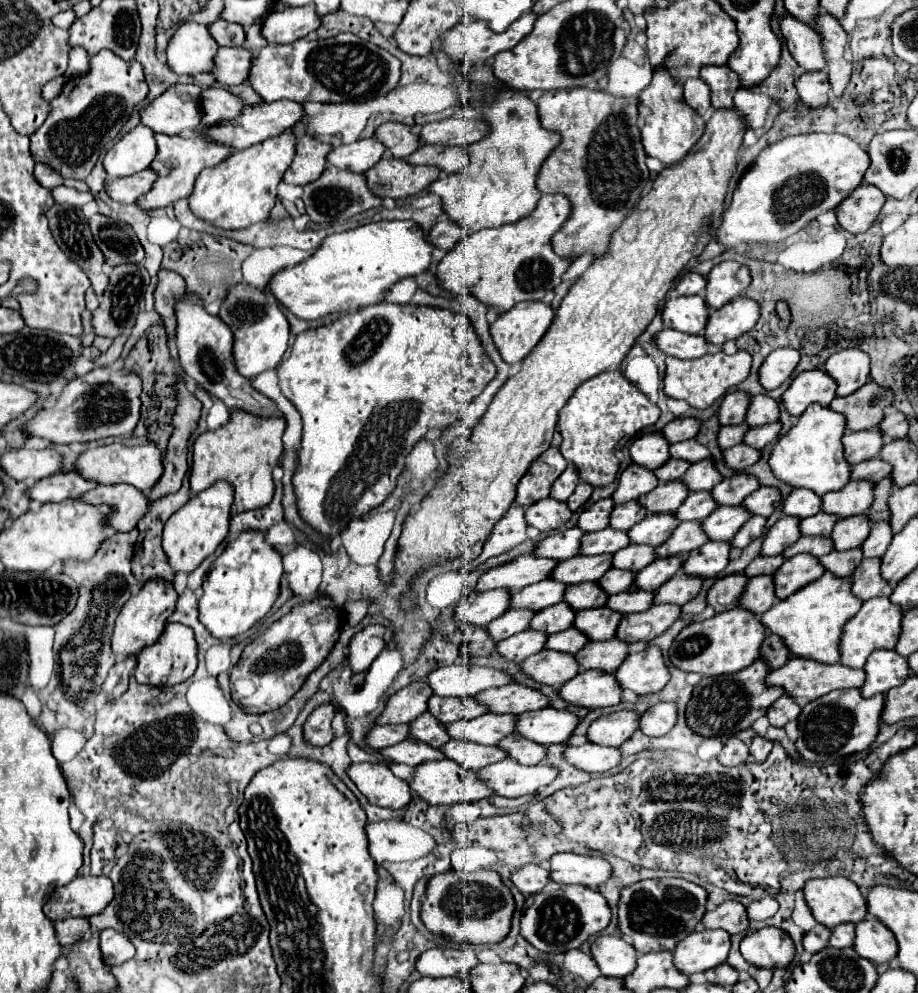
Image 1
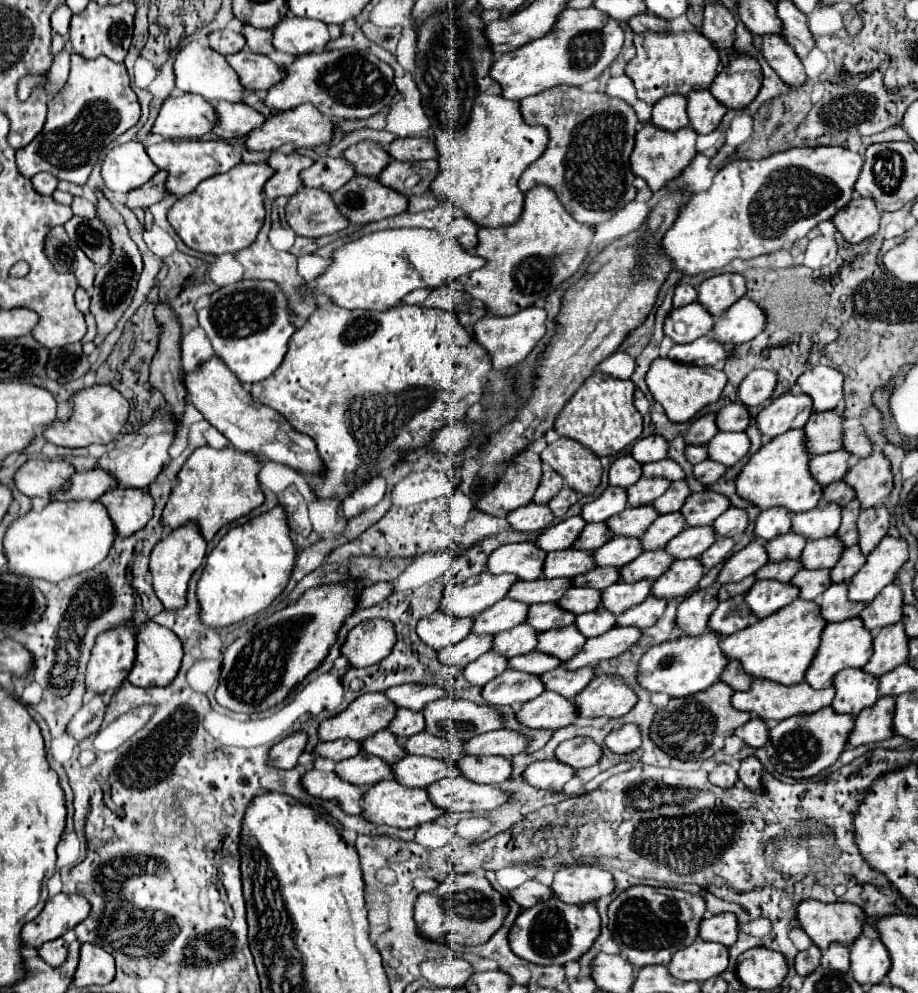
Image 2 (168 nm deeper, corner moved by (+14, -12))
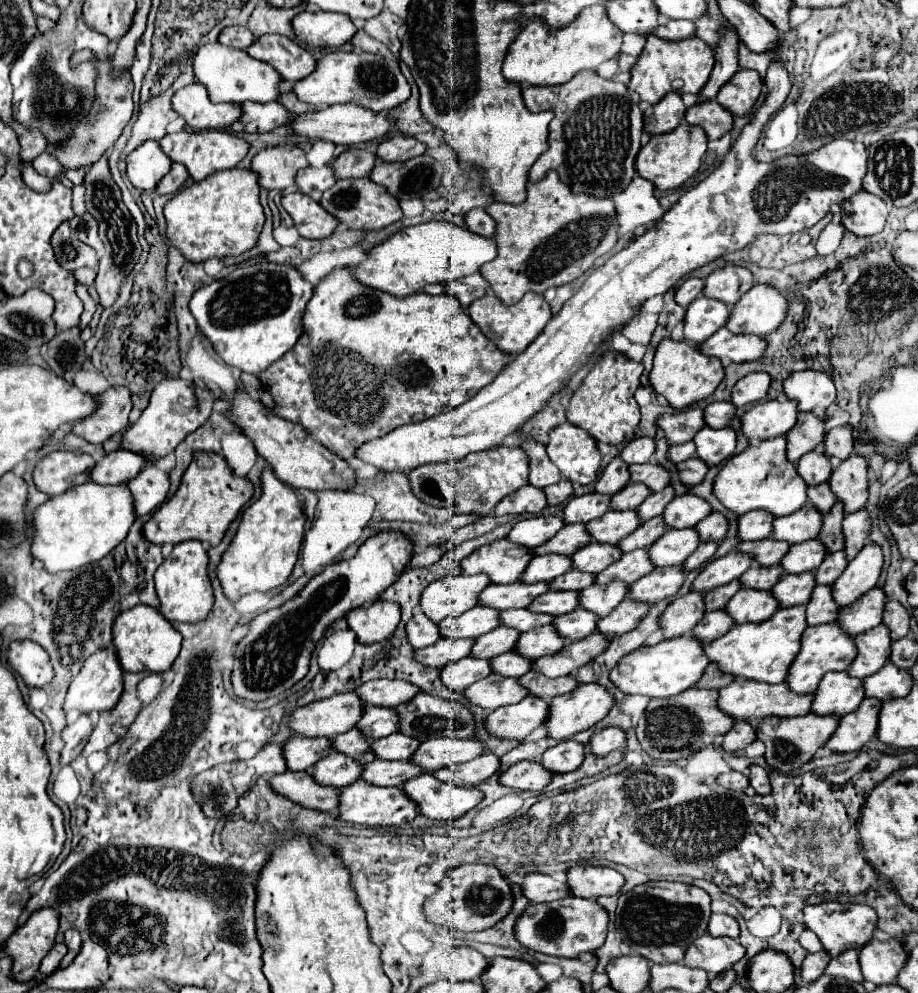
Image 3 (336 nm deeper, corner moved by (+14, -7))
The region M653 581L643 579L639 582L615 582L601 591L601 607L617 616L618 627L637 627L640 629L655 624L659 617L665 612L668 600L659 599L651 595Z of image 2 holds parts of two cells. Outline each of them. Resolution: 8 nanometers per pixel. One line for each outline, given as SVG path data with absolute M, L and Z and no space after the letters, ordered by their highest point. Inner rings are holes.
M647 579L634 583L615 582L601 591L601 607L618 617L651 596L652 583L653 581Z
M653 595L637 604L633 608L626 610L617 617L618 627L637 627L640 629L650 627L655 624L659 617L665 612L668 600L659 599Z

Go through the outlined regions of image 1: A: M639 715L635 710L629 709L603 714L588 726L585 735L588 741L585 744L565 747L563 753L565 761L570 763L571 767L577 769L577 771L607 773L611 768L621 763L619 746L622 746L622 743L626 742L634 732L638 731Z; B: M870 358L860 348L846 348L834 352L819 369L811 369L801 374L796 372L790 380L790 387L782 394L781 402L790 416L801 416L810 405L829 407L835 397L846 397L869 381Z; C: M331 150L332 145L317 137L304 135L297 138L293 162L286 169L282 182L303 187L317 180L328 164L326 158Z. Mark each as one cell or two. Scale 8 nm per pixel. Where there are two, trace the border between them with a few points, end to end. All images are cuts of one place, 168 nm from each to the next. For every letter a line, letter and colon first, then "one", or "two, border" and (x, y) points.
A: two, border (588, 741), (603, 745), (618, 748)
B: two, border (822, 367), (835, 383), (834, 392), (836, 396)
C: one

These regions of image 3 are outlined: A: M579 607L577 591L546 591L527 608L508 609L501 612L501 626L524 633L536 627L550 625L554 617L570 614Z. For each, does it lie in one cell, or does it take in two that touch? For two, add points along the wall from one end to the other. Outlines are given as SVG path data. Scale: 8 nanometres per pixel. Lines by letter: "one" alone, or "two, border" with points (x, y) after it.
A: two, border (526, 608), (533, 612), (554, 616)

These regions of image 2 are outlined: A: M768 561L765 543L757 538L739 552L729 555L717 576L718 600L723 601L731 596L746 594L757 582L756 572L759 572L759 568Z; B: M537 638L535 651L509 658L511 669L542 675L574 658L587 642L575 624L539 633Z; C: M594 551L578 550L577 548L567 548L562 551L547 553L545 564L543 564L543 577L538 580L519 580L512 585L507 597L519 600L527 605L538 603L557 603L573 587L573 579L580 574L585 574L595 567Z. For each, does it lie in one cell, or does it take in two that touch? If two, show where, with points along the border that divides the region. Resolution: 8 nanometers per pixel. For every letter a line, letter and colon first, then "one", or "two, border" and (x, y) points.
A: two, border (755, 575), (750, 574), (738, 581), (726, 582), (719, 586)
B: two, border (535, 650), (554, 655), (561, 662)
C: two, border (543, 577), (570, 577), (572, 579)

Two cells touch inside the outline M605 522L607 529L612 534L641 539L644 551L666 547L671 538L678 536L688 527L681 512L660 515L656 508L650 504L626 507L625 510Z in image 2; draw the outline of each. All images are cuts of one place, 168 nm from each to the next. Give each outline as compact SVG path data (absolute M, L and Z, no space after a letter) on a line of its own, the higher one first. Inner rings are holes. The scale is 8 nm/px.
M647 504L644 506L626 507L625 510L605 522L607 523L607 529L612 534L641 539L658 516L660 514L656 508Z
M679 511L658 516L641 538L644 551L666 547L671 538L678 536L687 527L688 523Z

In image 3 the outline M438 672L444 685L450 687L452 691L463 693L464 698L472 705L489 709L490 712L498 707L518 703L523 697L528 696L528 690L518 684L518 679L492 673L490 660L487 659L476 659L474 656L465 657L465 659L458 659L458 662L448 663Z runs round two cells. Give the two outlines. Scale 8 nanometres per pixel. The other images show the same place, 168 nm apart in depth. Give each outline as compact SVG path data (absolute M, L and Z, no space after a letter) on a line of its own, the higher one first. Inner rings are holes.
M469 656L458 659L458 662L448 663L438 672L444 685L450 687L452 691L463 693L466 687L490 675L490 660Z
M491 672L484 679L466 687L463 694L472 705L492 712L498 707L518 703L528 696L528 690L518 684L518 679Z

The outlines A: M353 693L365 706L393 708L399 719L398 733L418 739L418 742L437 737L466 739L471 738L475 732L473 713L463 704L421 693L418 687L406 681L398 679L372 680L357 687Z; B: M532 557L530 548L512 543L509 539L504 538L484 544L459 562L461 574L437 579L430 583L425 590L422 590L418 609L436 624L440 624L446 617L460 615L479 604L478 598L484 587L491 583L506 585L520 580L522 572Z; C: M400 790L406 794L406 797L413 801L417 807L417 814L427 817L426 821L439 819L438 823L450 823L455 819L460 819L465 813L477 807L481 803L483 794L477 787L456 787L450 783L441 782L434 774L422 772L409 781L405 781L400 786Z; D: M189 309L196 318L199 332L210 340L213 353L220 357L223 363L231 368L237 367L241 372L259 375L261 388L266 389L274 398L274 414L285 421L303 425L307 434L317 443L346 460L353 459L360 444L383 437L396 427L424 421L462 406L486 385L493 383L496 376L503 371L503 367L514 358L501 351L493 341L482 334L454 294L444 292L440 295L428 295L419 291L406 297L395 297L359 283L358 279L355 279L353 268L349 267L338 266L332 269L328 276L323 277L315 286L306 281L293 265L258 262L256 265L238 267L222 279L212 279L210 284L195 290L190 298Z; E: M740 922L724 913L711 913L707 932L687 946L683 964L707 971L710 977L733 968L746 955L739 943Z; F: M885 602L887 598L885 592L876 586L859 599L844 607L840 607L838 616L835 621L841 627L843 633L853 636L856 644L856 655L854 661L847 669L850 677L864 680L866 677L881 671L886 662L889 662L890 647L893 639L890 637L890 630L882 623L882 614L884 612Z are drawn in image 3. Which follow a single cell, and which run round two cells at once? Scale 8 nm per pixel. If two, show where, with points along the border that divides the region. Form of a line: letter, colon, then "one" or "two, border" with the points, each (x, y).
A: two, border (419, 692), (408, 702), (403, 702), (393, 708)
B: two, border (460, 574), (482, 573), (491, 582)
C: one
D: two, border (314, 286), (304, 309), (301, 335), (288, 350), (258, 374)
E: two, border (707, 932), (713, 936), (724, 935), (737, 939)
F: two, border (882, 623), (867, 630), (853, 636)

